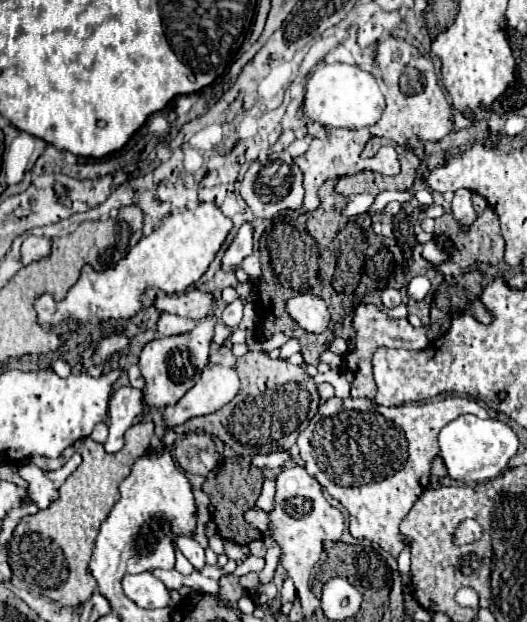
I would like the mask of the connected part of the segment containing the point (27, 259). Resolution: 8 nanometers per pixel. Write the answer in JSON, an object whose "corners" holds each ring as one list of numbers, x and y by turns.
{"corners":[[29,235,23,243,21,243,21,263,29,265,33,261,39,261,41,257,51,253,51,241,47,237,35,237]]}

